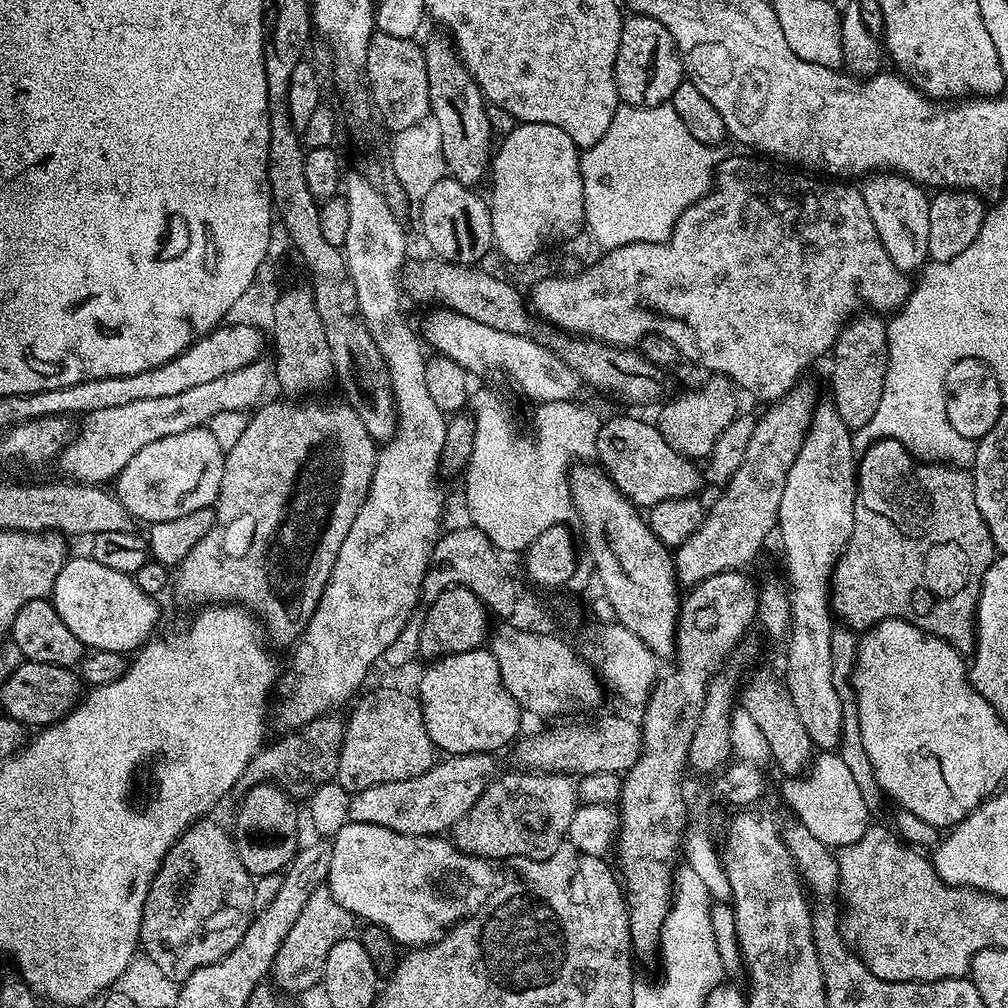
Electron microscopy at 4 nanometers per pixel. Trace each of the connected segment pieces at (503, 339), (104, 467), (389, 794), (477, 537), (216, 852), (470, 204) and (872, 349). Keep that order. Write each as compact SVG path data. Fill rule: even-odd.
M437 307L428 320L436 336L440 340L441 355L456 361L473 377L482 376L486 372L502 370L518 386L519 390L535 403L552 403L554 401L573 401L582 388L579 375L566 366L544 344L537 343L529 336L509 334L495 330L485 323L467 318L452 309Z
M255 360L250 366L242 366L242 370L234 370L234 374L222 374L222 378L214 378L214 382L202 382L202 386L182 390L182 394L170 394L170 398L146 398L143 402L87 413L83 417L84 425L81 428L79 425L74 438L65 443L58 457L58 465L65 472L63 475L69 481L107 485L115 481L126 462L130 462L138 450L150 446L150 442L170 438L170 434L182 434L182 430L203 428L216 414L226 410L255 409L265 399L268 380L270 384L274 376L273 365L269 361L267 364L266 360Z
M486 752L445 755L421 776L398 782L382 782L361 792L353 792L348 802L349 821L373 823L374 826L388 827L407 836L438 836L447 833L455 828L470 806L482 798L489 784L496 779L496 759L495 755Z
M466 524L450 533L443 533L437 540L429 560L429 567L423 576L421 588L421 603L430 605L443 590L448 588L468 588L481 601L488 610L497 618L510 614L514 608L514 594L512 588L515 579L505 570L499 553L492 543L475 525Z
M212 818L197 820L170 846L162 866L156 871L154 882L146 894L146 906L142 910L142 926L140 927L140 943L143 955L155 963L167 977L183 982L202 966L210 966L238 942L246 934L252 924L256 912L254 906L254 877L242 866L242 858L238 858L236 842L231 831L228 832Z
M444 175L440 181L434 183L434 186L431 187L429 191L427 191L426 198L422 198L422 202L420 203L420 211L418 213L418 219L420 219L420 228L424 231L424 240L428 243L428 248L433 257L446 260L449 264L462 264L465 266L476 266L480 263L479 260L483 258L484 255L487 254L488 251L492 252L493 245L493 237L491 230L491 210L489 208L489 201L485 199L484 196L480 197L478 193L476 193L477 189L475 187L463 184L462 182L458 182L453 176Z
M864 310L853 315L852 319L844 325L844 329L837 334L836 344L830 353L832 360L832 396L830 403L838 410L842 422L853 430L866 426L870 418L878 410L878 402L882 402L882 386L886 382L886 366L888 365L888 325L885 317Z

